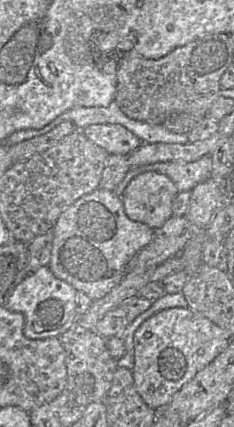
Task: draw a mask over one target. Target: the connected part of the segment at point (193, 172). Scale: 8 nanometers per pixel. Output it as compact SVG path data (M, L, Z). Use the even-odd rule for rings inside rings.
M206 155L194 162L159 162L131 168L113 192L121 198L124 189L134 177L149 171L168 176L179 193L192 191L199 183L211 177L212 158Z

